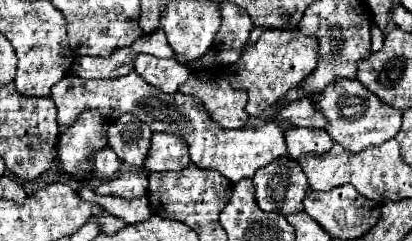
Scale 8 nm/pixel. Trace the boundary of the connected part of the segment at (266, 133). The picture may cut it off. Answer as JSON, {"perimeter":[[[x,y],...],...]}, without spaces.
{"perimeter":[[[131,72],[115,80],[85,80],[85,78],[63,78],[51,88],[51,98],[57,106],[59,126],[69,126],[77,120],[83,110],[97,108],[107,122],[115,122],[121,114],[135,114],[139,120],[149,124],[151,132],[167,132],[183,138],[189,146],[189,158],[201,170],[217,170],[229,182],[237,184],[243,178],[253,178],[253,174],[277,158],[291,158],[285,146],[283,130],[277,122],[267,122],[259,126],[243,126],[239,130],[229,130],[213,122],[203,102],[195,96],[181,92],[163,94]]]}

